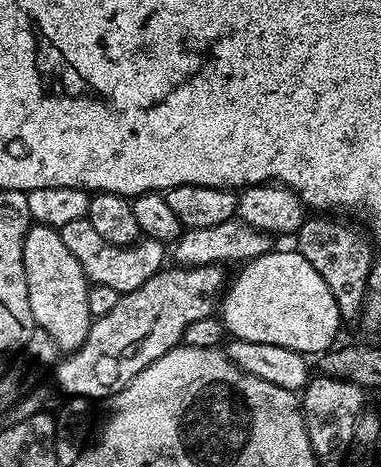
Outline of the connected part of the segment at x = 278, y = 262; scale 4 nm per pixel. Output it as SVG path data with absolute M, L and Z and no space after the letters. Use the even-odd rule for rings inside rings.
M274 249L257 259L248 260L238 271L241 272L234 279L232 276L219 300L219 318L232 338L243 341L267 341L267 345L283 345L305 355L321 355L336 344L339 327L343 325L338 302L332 296L326 281L300 251Z

